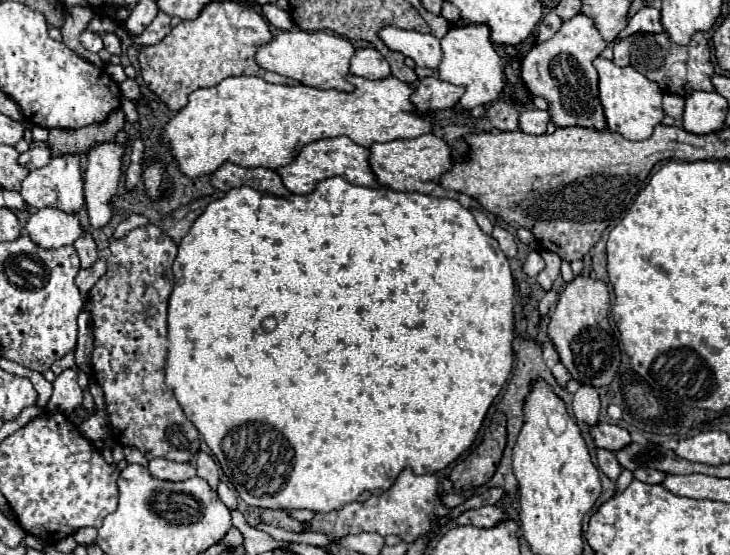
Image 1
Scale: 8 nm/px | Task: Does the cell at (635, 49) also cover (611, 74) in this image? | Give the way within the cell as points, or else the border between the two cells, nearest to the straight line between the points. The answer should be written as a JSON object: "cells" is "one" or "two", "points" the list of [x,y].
{"cells":"two","points":[[612,60],[618,67],[633,67],[638,73],[642,73],[642,75],[650,79],[650,81],[654,81],[663,91],[663,94]]}

